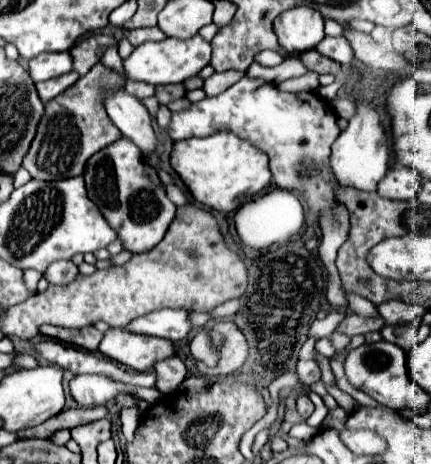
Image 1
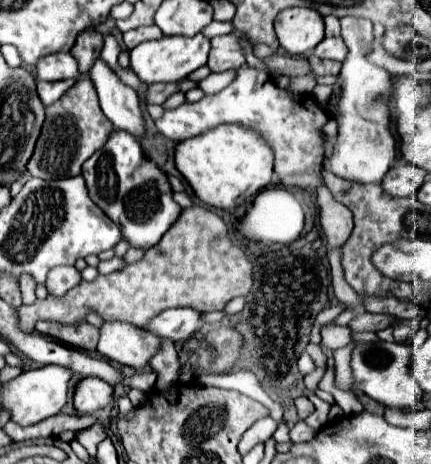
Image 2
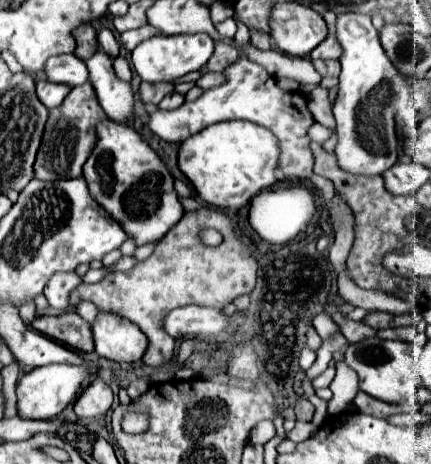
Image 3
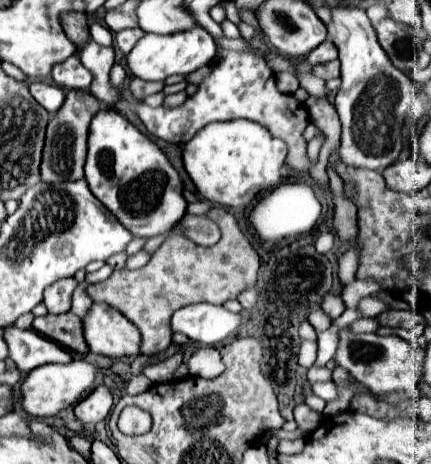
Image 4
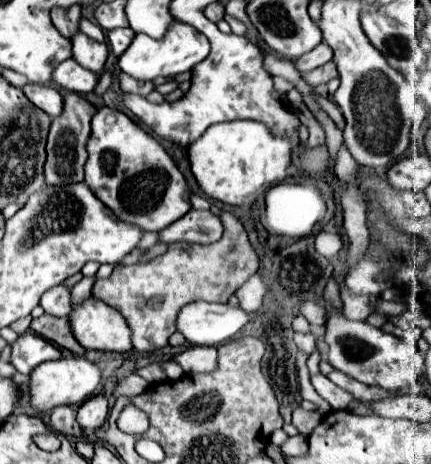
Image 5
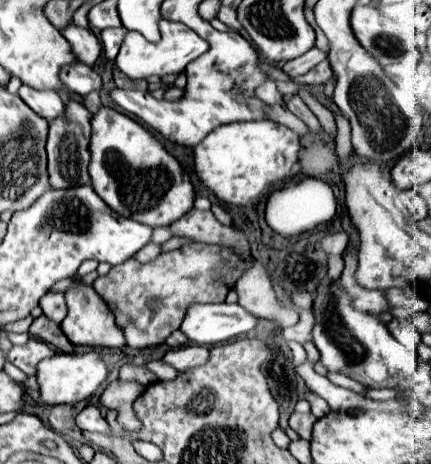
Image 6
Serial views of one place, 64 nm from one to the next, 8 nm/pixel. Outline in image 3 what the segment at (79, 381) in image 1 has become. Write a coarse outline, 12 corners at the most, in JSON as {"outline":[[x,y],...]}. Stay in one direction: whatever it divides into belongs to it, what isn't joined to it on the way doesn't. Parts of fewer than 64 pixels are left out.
{"outline":[[96,378],[76,400],[78,418],[102,418],[112,390]]}

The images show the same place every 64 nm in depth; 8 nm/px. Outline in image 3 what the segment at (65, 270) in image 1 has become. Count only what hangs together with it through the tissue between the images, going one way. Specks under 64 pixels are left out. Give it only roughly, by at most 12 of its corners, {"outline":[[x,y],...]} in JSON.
{"outline":[[58,272],[44,288],[56,310],[70,306],[70,292],[82,282],[76,272]]}

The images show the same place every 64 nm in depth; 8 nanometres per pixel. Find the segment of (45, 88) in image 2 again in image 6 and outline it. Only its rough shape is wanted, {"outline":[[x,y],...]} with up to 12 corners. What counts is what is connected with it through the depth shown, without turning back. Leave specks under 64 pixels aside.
{"outline":[[22,86],[18,96],[44,120],[64,114],[56,92]]}

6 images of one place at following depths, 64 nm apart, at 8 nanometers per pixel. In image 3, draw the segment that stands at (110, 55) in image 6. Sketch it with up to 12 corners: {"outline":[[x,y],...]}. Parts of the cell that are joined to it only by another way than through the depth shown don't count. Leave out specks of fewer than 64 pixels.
{"outline":[[152,26],[120,34],[120,44],[132,52],[142,40],[156,32]]}

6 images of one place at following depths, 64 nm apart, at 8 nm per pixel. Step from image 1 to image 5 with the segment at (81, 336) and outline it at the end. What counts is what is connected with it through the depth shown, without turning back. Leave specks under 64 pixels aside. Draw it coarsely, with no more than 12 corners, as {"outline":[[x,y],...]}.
{"outline":[[34,318],[30,330],[72,354],[86,350],[68,328],[68,318]]}

